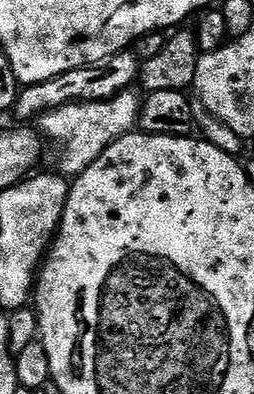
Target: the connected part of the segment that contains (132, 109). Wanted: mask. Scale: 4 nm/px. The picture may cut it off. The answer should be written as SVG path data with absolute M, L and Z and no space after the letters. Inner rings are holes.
M126 91L109 101L77 101L74 105L64 105L55 111L44 113L39 119L42 129L40 132L46 138L57 137L58 143L65 148L61 153L60 172L76 175L87 171L87 167L91 167L91 163L95 163L95 159L99 159L99 155L103 155L107 147L111 147L111 143L138 128L142 104L140 96L137 98L133 91Z

